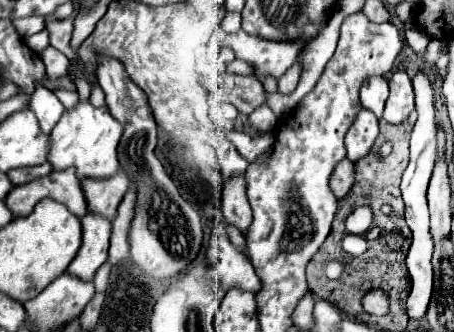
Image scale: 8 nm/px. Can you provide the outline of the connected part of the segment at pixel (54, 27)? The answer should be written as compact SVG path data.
M71 17L69 19L63 19L63 21L47 21L47 31L51 35L51 43L53 43L51 47L55 47L57 51L61 51L69 61L75 59L75 51L69 45L71 31L73 31Z

